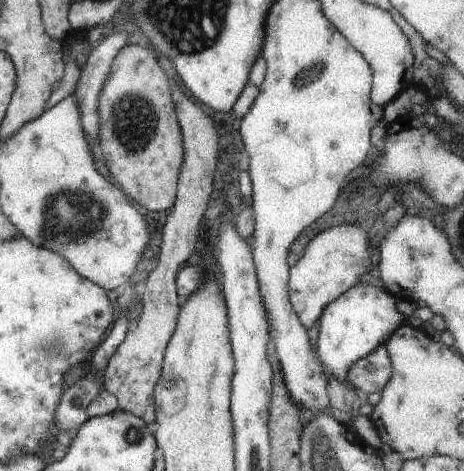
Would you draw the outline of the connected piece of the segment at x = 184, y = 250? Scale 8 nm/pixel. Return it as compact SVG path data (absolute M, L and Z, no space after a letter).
M174 87L171 97L183 138L183 161L177 178L176 200L161 228L160 257L143 285L142 311L135 328L127 332L122 344L111 355L103 374L103 388L118 399L119 409L141 418L147 425L156 420L155 384L160 378L165 350L179 315L175 278L179 264L186 262L194 252L194 244L200 233L200 220L212 194L212 179L220 148L212 119L184 95L183 89Z

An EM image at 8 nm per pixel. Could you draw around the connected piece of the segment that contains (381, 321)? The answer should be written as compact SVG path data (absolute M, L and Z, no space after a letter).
M358 283L349 288L338 300L326 305L320 319L320 332L315 351L322 366L328 367L332 376L345 376L350 366L363 356L382 346L406 317L395 307L397 300L385 288L371 283Z

